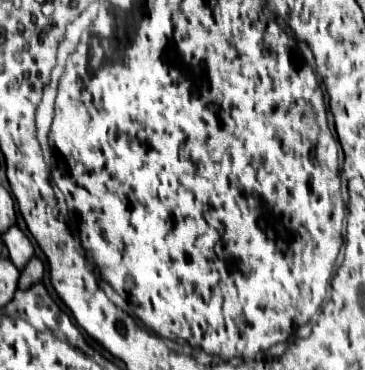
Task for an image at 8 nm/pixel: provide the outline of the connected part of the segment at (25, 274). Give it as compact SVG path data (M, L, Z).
M32 257L32 261L24 267L18 287L20 289L30 289L34 283L40 283L44 277L44 263L38 257Z

